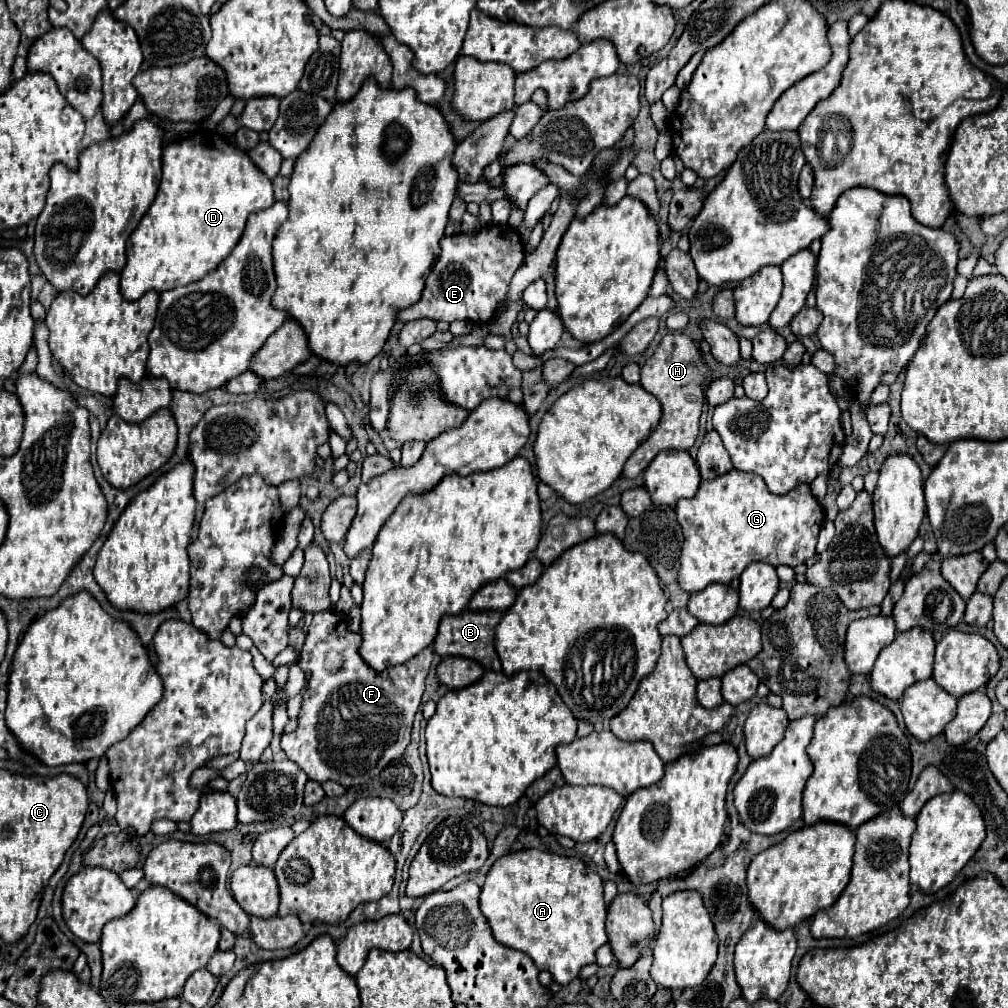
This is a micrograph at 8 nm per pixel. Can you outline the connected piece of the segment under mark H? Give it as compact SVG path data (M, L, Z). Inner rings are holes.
M669 332L663 336L653 356L647 358L647 362L641 366L641 382L639 382L647 392L657 396L657 400L663 406L663 416L653 434L645 442L641 442L641 446L633 452L633 456L625 464L623 476L635 478L649 466L649 462L661 450L689 450L695 444L699 432L699 418L705 402L707 370L709 366L705 366L699 348L689 336L685 336L683 332Z

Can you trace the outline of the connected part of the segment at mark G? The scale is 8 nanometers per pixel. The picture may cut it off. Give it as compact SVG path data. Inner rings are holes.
M731 470L719 478L703 480L693 498L681 498L677 502L675 514L685 534L685 542L681 550L679 586L687 592L697 592L713 582L729 584L733 578L739 578L745 566L751 562L767 562L771 566L805 564L805 560L815 556L817 536L825 520L823 508L813 496L809 484L799 484L789 494L777 496L769 492L761 476L741 470Z

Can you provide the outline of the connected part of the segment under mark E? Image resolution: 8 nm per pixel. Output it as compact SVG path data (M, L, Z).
M487 226L475 234L455 234L441 240L441 254L431 268L423 296L417 304L397 314L399 324L407 324L417 318L431 320L469 320L485 324L505 298L507 282L523 262L523 248L519 234L509 226Z

